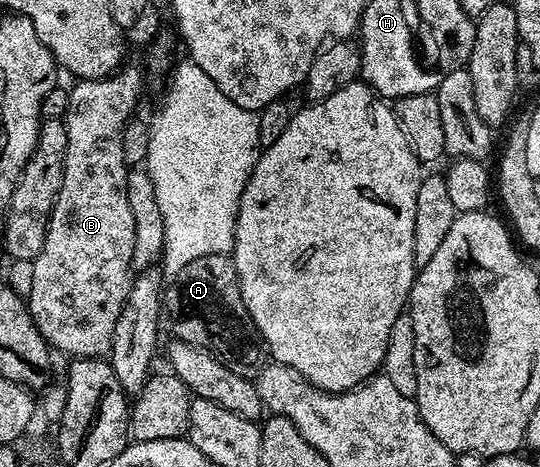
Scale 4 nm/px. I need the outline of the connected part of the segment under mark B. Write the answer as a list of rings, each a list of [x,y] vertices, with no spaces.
[[[119,68],[118,72],[110,74],[108,77],[101,77],[98,81],[79,80],[76,87],[69,90],[67,99],[67,109],[64,120],[68,131],[68,151],[64,159],[64,179],[60,183],[60,195],[54,204],[54,210],[50,216],[50,226],[44,239],[44,247],[40,255],[32,262],[34,269],[30,273],[30,297],[28,296],[28,308],[40,335],[45,339],[47,345],[58,349],[62,353],[67,353],[67,358],[77,359],[79,357],[105,358],[112,347],[112,335],[116,331],[116,319],[120,319],[120,311],[128,299],[130,282],[132,280],[132,270],[134,260],[132,251],[136,247],[136,222],[132,220],[132,207],[128,207],[128,195],[126,194],[126,175],[128,164],[126,165],[126,145],[122,142],[122,132],[126,129],[126,124],[130,121],[130,112],[138,105],[138,100],[142,97],[142,73],[138,69]]]

